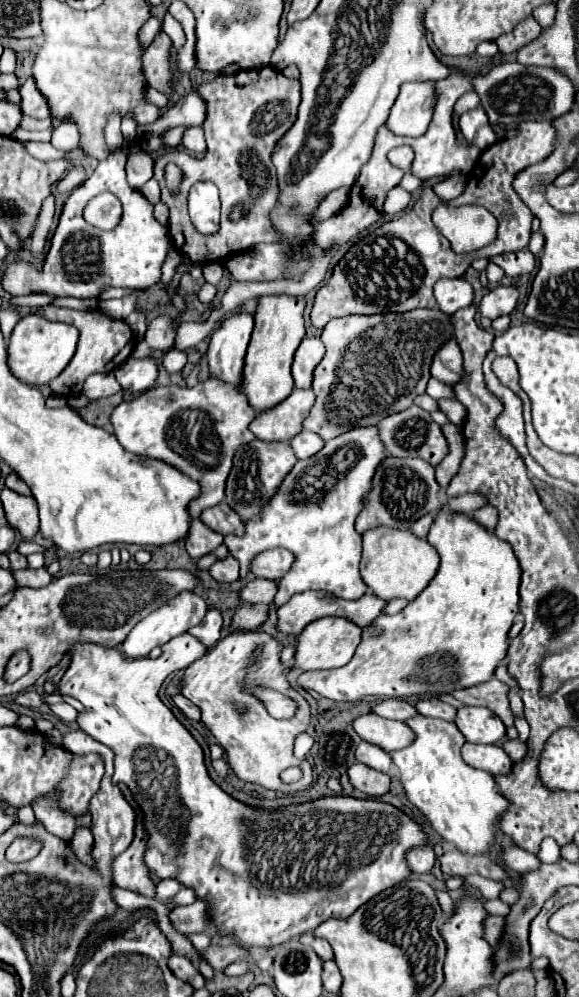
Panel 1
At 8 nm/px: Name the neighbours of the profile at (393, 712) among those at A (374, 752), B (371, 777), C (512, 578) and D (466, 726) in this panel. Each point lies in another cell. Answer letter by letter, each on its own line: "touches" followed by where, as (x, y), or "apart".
A: apart
B: apart
C: touches (395, 698)
D: apart

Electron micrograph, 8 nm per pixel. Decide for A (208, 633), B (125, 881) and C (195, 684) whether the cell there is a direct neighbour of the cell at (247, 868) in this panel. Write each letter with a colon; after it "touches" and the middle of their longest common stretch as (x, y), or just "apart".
A: touches (198, 639)
B: touches (143, 822)
C: touches (197, 658)

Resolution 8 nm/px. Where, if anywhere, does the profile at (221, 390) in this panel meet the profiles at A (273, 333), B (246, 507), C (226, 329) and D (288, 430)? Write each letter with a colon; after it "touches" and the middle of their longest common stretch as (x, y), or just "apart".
A: touches (246, 400)
B: touches (231, 466)
C: touches (224, 381)
D: touches (250, 428)

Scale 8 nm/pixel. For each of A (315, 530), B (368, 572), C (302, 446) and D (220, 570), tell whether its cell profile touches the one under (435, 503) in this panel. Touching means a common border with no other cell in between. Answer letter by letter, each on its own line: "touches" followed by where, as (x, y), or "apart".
A: touches (367, 497)
B: touches (386, 526)
C: apart
D: apart

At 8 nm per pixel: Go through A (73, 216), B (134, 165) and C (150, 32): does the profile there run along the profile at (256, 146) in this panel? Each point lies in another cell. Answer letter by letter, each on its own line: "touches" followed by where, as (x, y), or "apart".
A: touches (170, 235)
B: touches (153, 166)
C: apart

